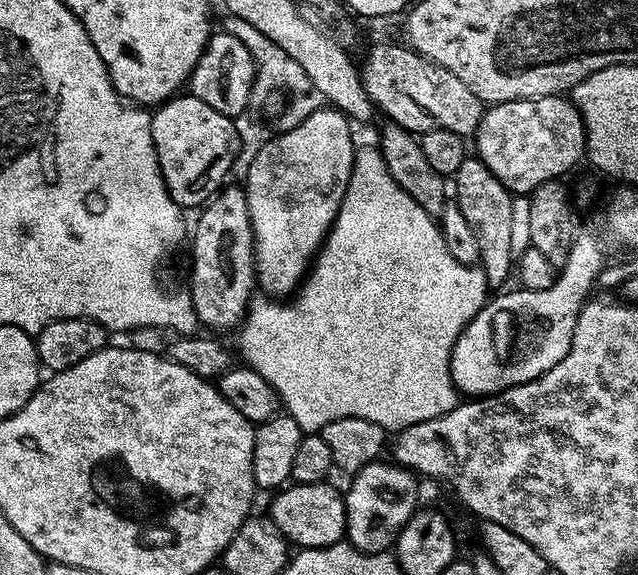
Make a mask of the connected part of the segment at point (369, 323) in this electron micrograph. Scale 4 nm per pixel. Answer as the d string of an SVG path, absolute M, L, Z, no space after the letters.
M377 147L357 149L354 169L338 216L294 298L294 304L285 304L287 301L282 298L271 298L266 294L255 295L250 301L250 307L246 309L245 320L237 329L236 352L241 359L242 356L246 359L243 360L245 367L256 370L256 374L260 374L264 382L268 382L268 386L276 390L281 407L302 427L303 433L321 433L322 428L328 426L328 422L336 422L340 418L364 418L368 422L376 422L376 426L386 429L387 433L397 434L416 422L442 416L460 402L460 393L454 386L454 379L450 377L450 355L456 346L456 338L462 333L464 326L468 326L468 322L472 322L474 315L486 305L488 299L486 275L481 267L461 264L456 262L456 258L452 258L435 217L429 216L416 202L412 202L412 198L408 198L408 194L404 194L404 190L400 190L400 186L396 186Z

